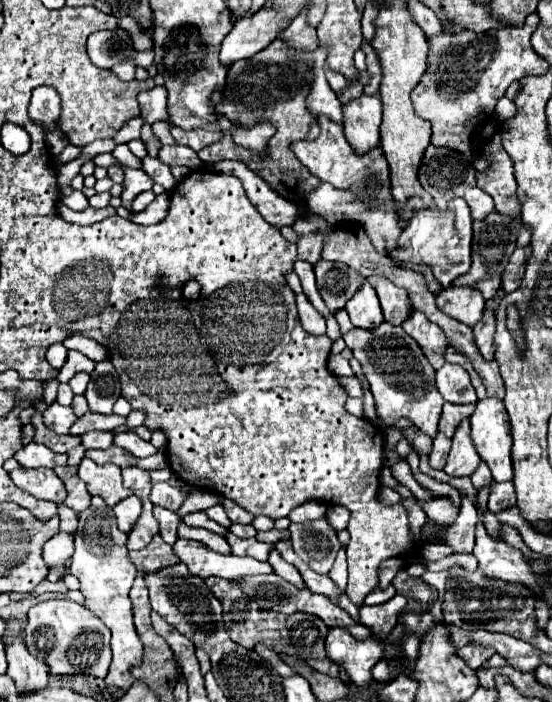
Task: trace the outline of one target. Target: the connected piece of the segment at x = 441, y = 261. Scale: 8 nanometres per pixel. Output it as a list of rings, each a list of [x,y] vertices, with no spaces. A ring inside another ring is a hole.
[[[452,198],[446,210],[438,208],[416,210],[414,216],[408,220],[406,228],[402,230],[402,234],[398,236],[396,248],[390,252],[390,258],[398,262],[414,262],[414,264],[422,262],[430,266],[440,286],[448,288],[460,274],[466,274],[470,270],[472,266],[470,244],[472,244],[470,208],[462,198]]]

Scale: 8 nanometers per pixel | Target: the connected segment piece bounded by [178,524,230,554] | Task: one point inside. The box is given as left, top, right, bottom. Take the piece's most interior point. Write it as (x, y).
(218, 543)

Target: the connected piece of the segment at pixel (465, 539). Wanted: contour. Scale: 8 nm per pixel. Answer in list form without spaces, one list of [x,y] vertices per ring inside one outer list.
[[[464,492],[460,494],[460,498],[462,498],[460,514],[458,514],[456,522],[452,526],[448,526],[448,534],[444,534],[444,544],[450,546],[454,550],[454,554],[472,554],[472,548],[474,548],[474,526],[476,526],[476,504]]]

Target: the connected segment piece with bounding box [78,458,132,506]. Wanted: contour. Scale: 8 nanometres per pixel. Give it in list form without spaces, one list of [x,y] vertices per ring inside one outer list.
[[[84,458],[80,462],[80,466],[78,466],[78,476],[80,476],[80,480],[86,482],[88,492],[92,496],[104,498],[104,502],[108,506],[114,506],[122,498],[132,494],[128,488],[124,488],[122,476],[120,476],[120,468],[116,464],[98,466],[96,462]]]

